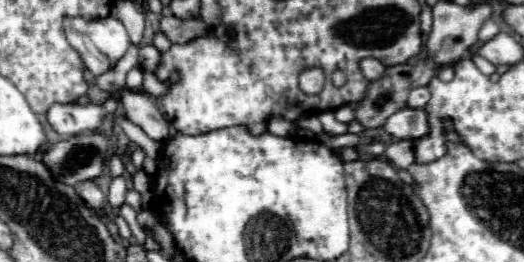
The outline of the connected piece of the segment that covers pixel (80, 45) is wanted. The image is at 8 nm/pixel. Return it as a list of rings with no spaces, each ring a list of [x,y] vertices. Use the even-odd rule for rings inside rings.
[[[68,17],[64,19],[64,33],[68,43],[80,53],[84,65],[98,77],[106,71],[110,71],[126,53],[130,45],[130,37],[122,25],[122,21],[114,17],[104,19],[82,19],[82,17]]]

